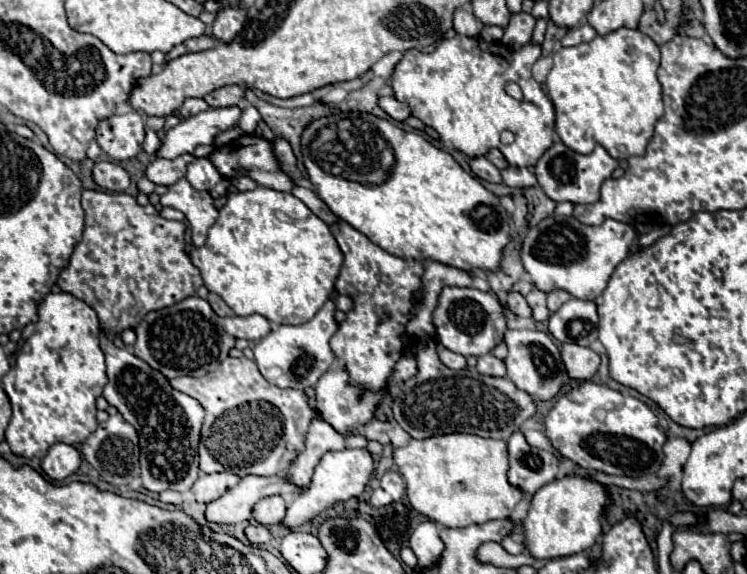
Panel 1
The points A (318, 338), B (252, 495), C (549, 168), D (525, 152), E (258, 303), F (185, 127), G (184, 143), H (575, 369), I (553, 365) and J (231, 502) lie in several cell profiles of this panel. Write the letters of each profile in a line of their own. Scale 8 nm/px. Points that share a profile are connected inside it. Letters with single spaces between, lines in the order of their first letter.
A
B J
C
D
E
F G
H
I

